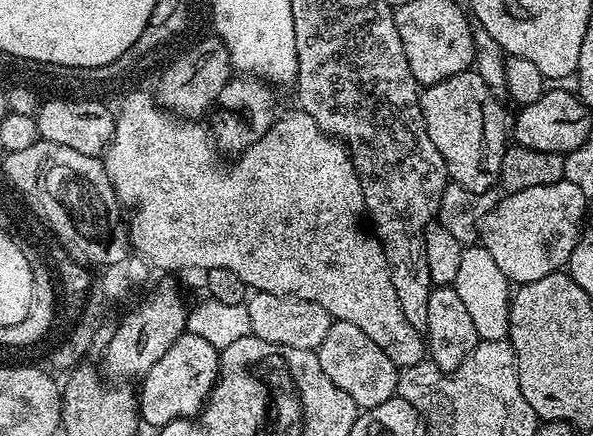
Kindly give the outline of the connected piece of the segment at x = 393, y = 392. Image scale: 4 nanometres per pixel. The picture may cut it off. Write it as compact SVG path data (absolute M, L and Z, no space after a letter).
M347 321L330 322L327 337L323 337L316 353L319 365L323 365L323 373L327 373L327 377L331 377L331 381L335 381L335 385L355 401L357 408L383 405L383 401L397 395L399 369L391 357L387 357L387 353L383 353L383 349L379 349L379 345L375 345L375 341L371 341L371 337L356 325Z

